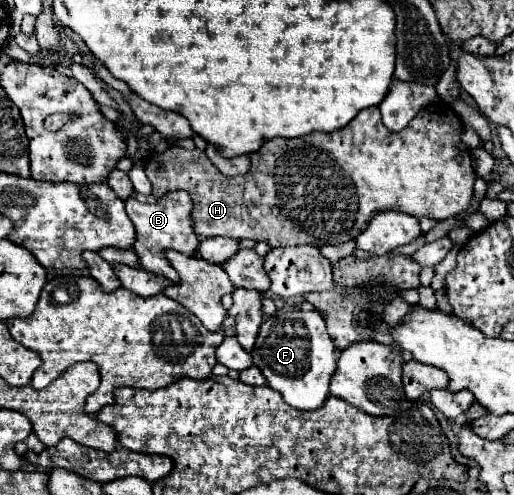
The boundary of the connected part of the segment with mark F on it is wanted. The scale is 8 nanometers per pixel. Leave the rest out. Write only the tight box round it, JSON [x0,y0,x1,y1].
[251,311,339,411]

